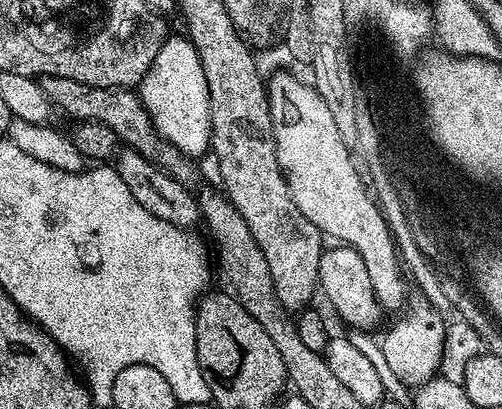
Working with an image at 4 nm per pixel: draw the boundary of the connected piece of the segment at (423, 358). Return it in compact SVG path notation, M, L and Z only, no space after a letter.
M419 288L408 291L406 310L407 316L402 321L397 321L385 336L382 335L380 346L389 370L395 372L402 383L408 386L420 386L436 377L440 371L448 327L442 312L430 304L429 298Z

